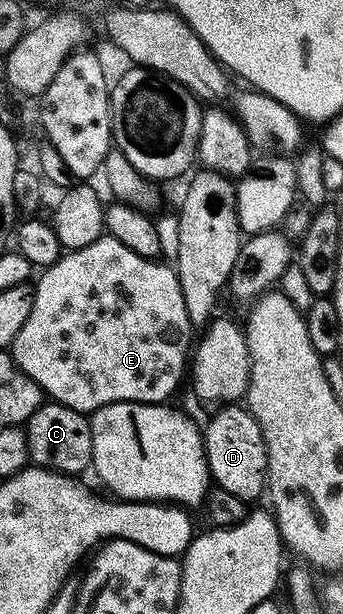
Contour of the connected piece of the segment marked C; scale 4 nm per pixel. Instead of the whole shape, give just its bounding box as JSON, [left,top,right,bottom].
[24,401,94,476]

